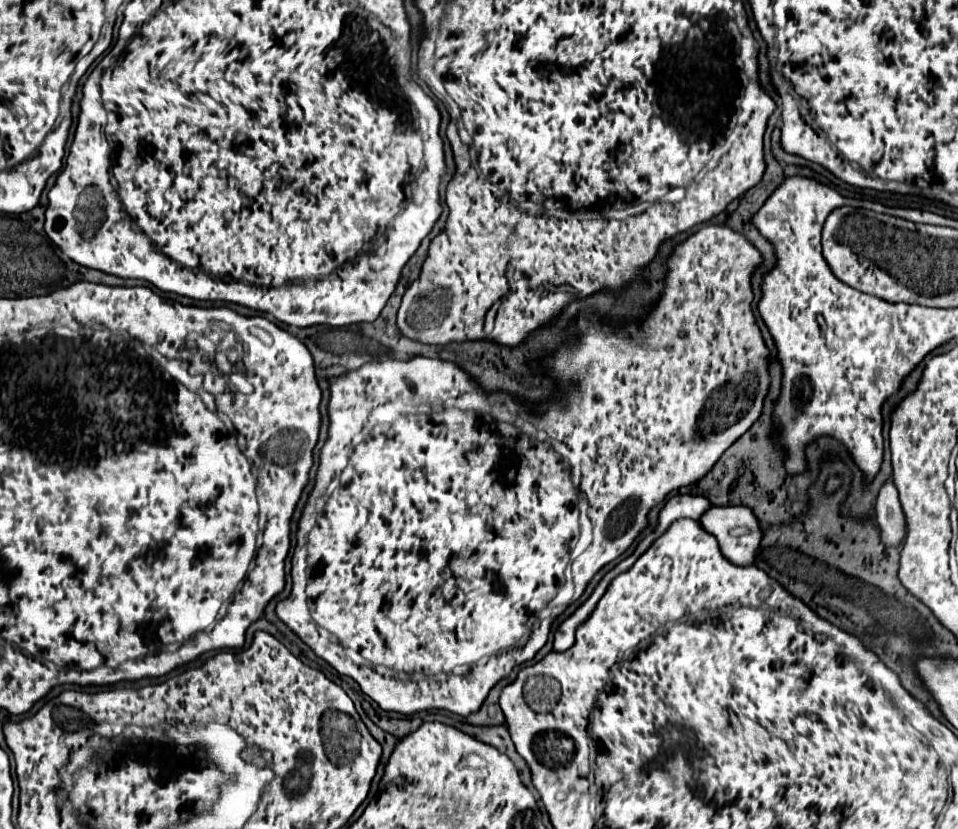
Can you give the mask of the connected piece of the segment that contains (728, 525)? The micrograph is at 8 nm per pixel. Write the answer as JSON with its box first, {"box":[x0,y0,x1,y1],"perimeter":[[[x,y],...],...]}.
{"box":[701,507,763,565],"perimeter":[[[713,507],[709,509],[701,519],[701,525],[717,537],[721,553],[737,565],[751,565],[761,549],[761,541],[763,541],[763,527],[759,523],[759,519],[755,517],[755,513],[749,507]]]}

